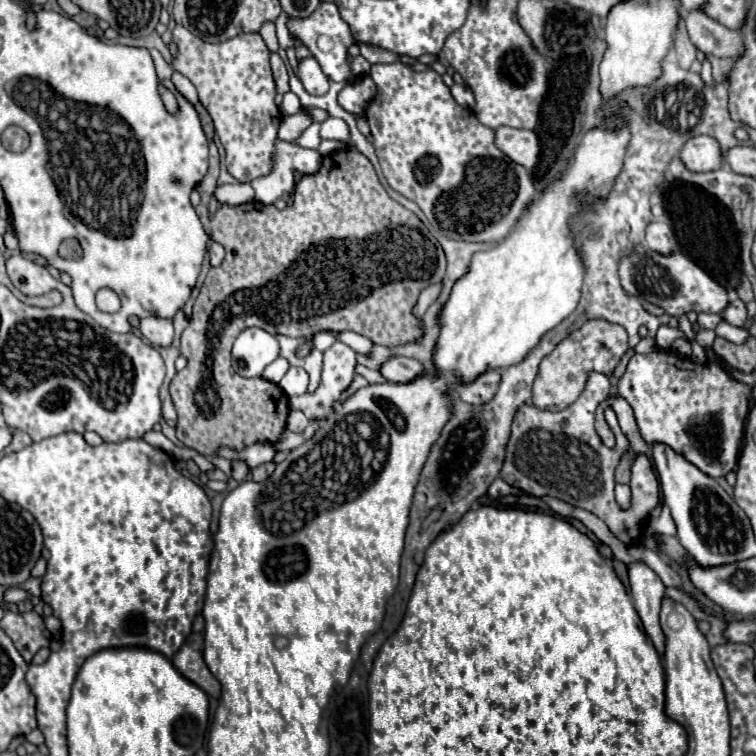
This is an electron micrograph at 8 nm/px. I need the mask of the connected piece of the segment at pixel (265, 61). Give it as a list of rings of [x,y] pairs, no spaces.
[[[176,25],[174,27],[174,43],[178,47],[176,57],[172,59],[172,69],[186,75],[196,91],[200,103],[206,107],[214,121],[216,135],[226,149],[226,167],[228,171],[240,181],[250,183],[258,177],[272,173],[274,169],[274,155],[276,155],[276,139],[280,127],[280,109],[274,101],[276,97],[276,81],[270,69],[270,51],[260,33],[240,33],[224,43],[206,43],[192,35],[188,29]]]

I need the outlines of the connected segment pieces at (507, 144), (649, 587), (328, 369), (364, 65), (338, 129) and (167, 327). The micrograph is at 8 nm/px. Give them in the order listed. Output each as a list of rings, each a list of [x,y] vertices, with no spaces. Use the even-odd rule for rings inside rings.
[[[498,127],[496,129],[496,145],[504,155],[508,155],[514,163],[532,169],[536,165],[540,145],[534,131],[526,129],[512,129],[512,127]]]
[[[644,563],[628,565],[628,573],[632,587],[632,601],[642,619],[644,631],[652,639],[658,655],[664,657],[665,636],[660,626],[660,607],[662,599],[666,597],[666,585]]]
[[[334,343],[324,351],[322,381],[314,393],[290,399],[292,409],[304,411],[310,421],[328,419],[336,407],[342,405],[342,393],[352,385],[356,375],[356,353],[344,345]]]
[[[354,57],[352,65],[350,65],[350,71],[352,71],[354,77],[362,77],[370,71],[370,63],[364,57]]]
[[[328,117],[322,123],[320,135],[324,139],[336,139],[336,141],[344,141],[344,143],[350,141],[350,129],[348,129],[348,125],[342,119],[336,119],[336,117]]]
[[[148,317],[140,321],[140,331],[142,335],[156,347],[170,347],[172,339],[174,339],[174,329],[172,329],[172,321],[168,319],[156,319],[156,317]]]

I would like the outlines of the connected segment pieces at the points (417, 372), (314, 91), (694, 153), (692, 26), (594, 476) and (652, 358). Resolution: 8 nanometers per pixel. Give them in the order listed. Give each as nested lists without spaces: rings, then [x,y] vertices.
[[[394,357],[390,359],[380,373],[390,381],[390,383],[412,383],[414,379],[426,375],[426,369],[420,361],[416,359],[406,359],[406,357]]]
[[[306,57],[306,59],[300,61],[298,79],[302,81],[304,89],[310,95],[324,95],[328,91],[328,77],[324,75],[322,67],[312,57]]]
[[[696,135],[688,139],[676,155],[688,171],[704,173],[722,167],[722,147],[708,135]]]
[[[690,11],[686,15],[686,27],[690,41],[706,55],[734,59],[744,47],[738,31],[716,23],[714,19],[708,19],[708,15],[702,11]]]
[[[592,371],[588,373],[588,381],[580,397],[558,413],[540,411],[534,405],[522,405],[512,423],[512,437],[506,447],[506,459],[500,477],[536,497],[556,497],[572,507],[586,509],[600,517],[614,537],[618,537],[628,547],[642,545],[642,523],[652,513],[654,507],[660,505],[660,485],[654,475],[650,459],[642,453],[636,453],[632,463],[632,501],[630,507],[622,509],[614,497],[614,469],[618,467],[624,453],[632,451],[626,435],[620,431],[616,413],[606,409],[606,421],[616,437],[616,447],[608,449],[602,445],[602,439],[594,427],[596,407],[610,395],[610,381],[604,373]]]
[[[654,349],[648,355],[632,355],[626,373],[618,383],[618,393],[634,409],[636,423],[646,443],[652,445],[654,441],[662,441],[670,445],[672,449],[680,451],[690,463],[694,463],[698,469],[702,469],[706,475],[714,479],[724,477],[728,471],[736,469],[744,435],[744,421],[748,415],[748,401],[752,397],[751,391],[751,386],[733,379],[720,365],[696,365],[694,361],[682,359],[672,351],[664,349]]]

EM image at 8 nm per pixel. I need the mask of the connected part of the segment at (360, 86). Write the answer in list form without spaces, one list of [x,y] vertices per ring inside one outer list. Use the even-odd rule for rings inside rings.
[[[362,77],[362,79],[356,79],[356,81],[350,81],[338,95],[338,103],[354,113],[354,115],[360,115],[364,113],[364,107],[368,107],[368,103],[372,101],[372,95],[376,95],[376,87],[372,83],[372,77]]]

